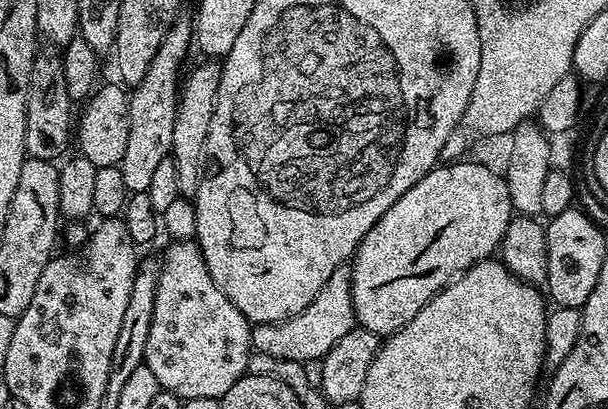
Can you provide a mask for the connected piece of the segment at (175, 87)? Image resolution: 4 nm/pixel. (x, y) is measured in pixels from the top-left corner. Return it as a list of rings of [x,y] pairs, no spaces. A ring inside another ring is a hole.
[[[175,20],[170,30],[164,35],[164,43],[160,43],[160,51],[156,51],[156,59],[148,67],[148,75],[133,86],[130,98],[130,126],[128,127],[128,147],[124,147],[124,155],[120,168],[124,175],[124,187],[130,193],[144,193],[148,183],[152,183],[152,175],[165,157],[170,156],[172,147],[172,123],[176,119],[176,107],[180,96],[180,74],[183,72],[182,60],[186,52],[192,49],[192,25],[189,20]]]

